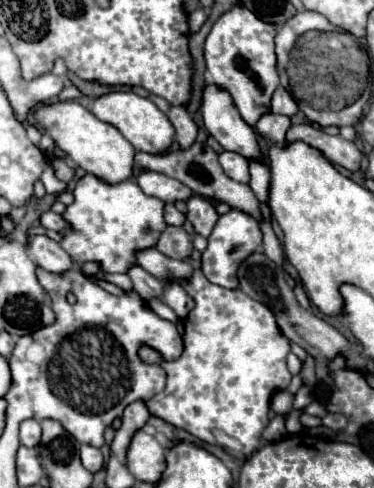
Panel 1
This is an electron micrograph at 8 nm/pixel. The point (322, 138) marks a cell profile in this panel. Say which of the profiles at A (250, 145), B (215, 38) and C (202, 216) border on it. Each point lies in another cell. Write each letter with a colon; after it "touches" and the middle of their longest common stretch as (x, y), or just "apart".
A: apart
B: apart
C: apart

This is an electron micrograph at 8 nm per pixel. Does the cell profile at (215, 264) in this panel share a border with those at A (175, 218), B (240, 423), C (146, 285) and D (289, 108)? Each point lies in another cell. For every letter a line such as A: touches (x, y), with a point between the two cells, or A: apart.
A: apart
B: touches (216, 284)
C: apart
D: apart

